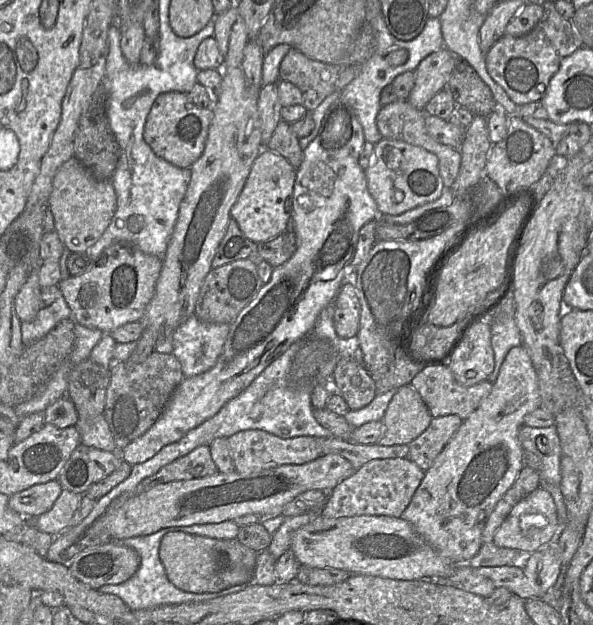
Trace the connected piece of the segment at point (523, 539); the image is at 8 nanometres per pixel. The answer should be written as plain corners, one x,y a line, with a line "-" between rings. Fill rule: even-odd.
539,486
513,506
494,533
493,543
498,547
532,553
553,542
559,533
560,523
554,499
550,492

